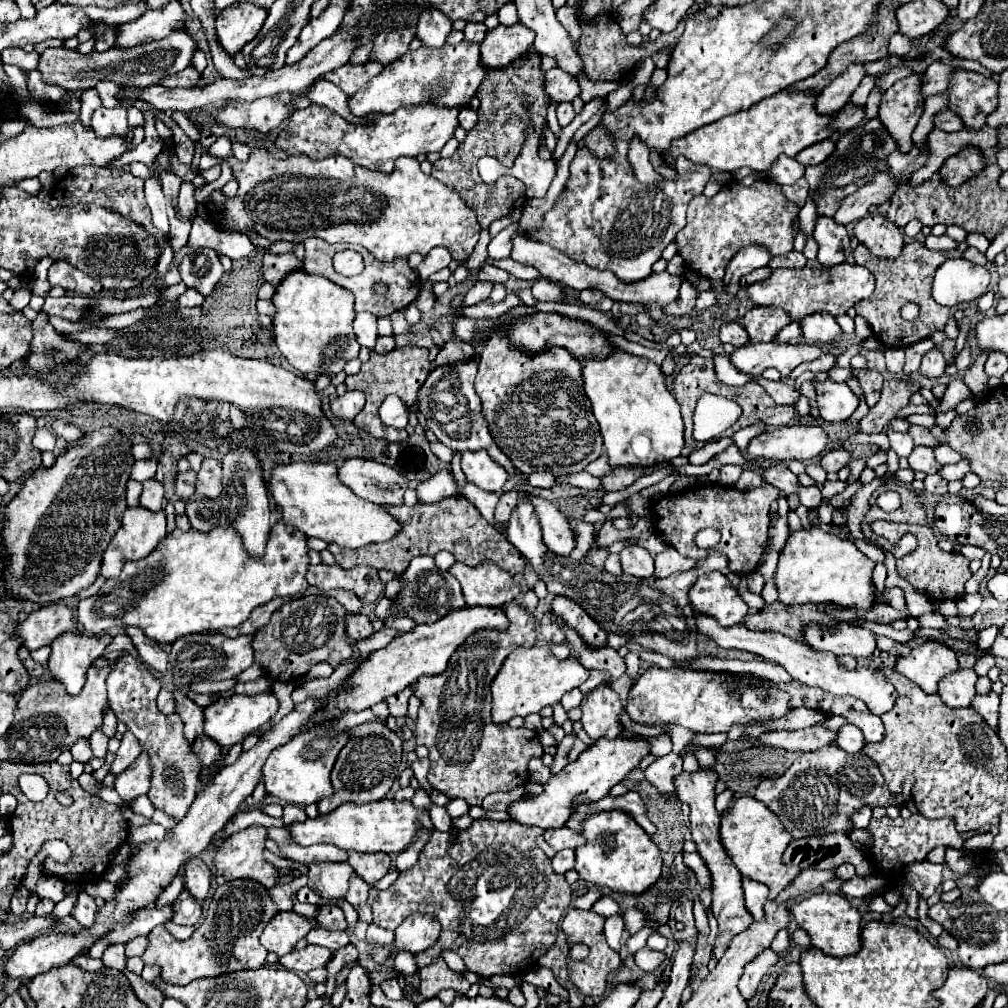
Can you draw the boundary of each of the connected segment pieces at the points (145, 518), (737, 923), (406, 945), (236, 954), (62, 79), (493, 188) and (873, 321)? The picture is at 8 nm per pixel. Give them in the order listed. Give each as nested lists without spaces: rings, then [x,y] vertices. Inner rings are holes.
[[[128,507],[122,515],[122,527],[112,537],[108,549],[102,555],[102,567],[100,577],[104,579],[118,579],[120,569],[126,561],[140,561],[146,559],[160,541],[166,537],[166,511],[146,511],[146,507]]]
[[[696,771],[696,773],[682,773],[676,777],[676,793],[682,803],[688,803],[690,807],[690,823],[692,823],[692,839],[698,845],[698,853],[706,861],[710,873],[712,873],[712,913],[718,921],[718,937],[714,945],[716,959],[722,957],[726,951],[730,939],[738,933],[742,933],[750,923],[752,917],[744,909],[744,897],[742,897],[742,875],[734,867],[734,863],[724,853],[724,847],[718,837],[718,825],[720,825],[720,813],[714,809],[714,785],[718,781],[718,775],[714,771]]]
[[[410,915],[394,933],[396,951],[408,951],[412,955],[418,955],[434,945],[440,933],[440,923],[430,915]]]
[[[236,879],[234,885],[224,883],[216,887],[204,923],[198,925],[190,939],[174,939],[162,925],[158,925],[150,931],[150,935],[146,935],[148,947],[142,959],[146,965],[158,965],[162,979],[170,985],[188,985],[194,979],[218,977],[242,969],[258,969],[264,965],[268,955],[258,937],[276,913],[276,903],[260,883],[244,879]]]
[[[174,31],[166,39],[144,43],[138,47],[112,47],[104,53],[92,51],[82,55],[78,51],[68,51],[64,47],[48,47],[38,63],[38,71],[42,73],[46,83],[56,83],[62,89],[92,89],[98,81],[114,81],[116,85],[138,85],[150,87],[162,81],[162,77],[170,73],[180,73],[192,63],[192,57],[198,49],[198,41],[190,31]]]
[[[530,49],[528,57],[516,61],[506,71],[488,71],[488,75],[484,77],[484,81],[476,91],[476,97],[480,99],[478,125],[472,131],[468,131],[466,139],[460,143],[460,147],[452,157],[434,161],[432,177],[436,177],[444,185],[460,193],[460,197],[476,211],[480,227],[488,229],[488,225],[494,219],[508,217],[514,209],[526,205],[526,185],[510,175],[500,177],[494,185],[486,185],[478,175],[476,161],[484,155],[492,155],[502,165],[512,167],[518,151],[522,151],[526,143],[526,131],[538,131],[540,141],[544,143],[546,111],[550,105],[550,95],[546,95],[544,89],[544,71],[540,67],[540,55],[534,49]]]
[[[920,241],[908,243],[902,247],[902,255],[898,259],[878,259],[876,255],[870,255],[862,243],[858,243],[852,251],[852,257],[858,265],[864,265],[870,269],[870,273],[876,277],[876,289],[868,299],[862,299],[854,305],[856,313],[862,315],[876,337],[888,345],[888,347],[908,347],[920,339],[926,339],[932,331],[944,329],[946,321],[954,315],[954,309],[942,307],[932,297],[932,279],[936,269],[948,261],[944,251],[930,251]],[[906,301],[914,301],[920,305],[920,317],[916,321],[904,321],[900,317],[900,307]]]

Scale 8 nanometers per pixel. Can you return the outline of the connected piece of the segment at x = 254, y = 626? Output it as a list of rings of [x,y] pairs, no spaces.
[[[272,599],[270,603],[266,603],[266,605],[262,605],[262,607],[256,607],[256,609],[252,611],[252,615],[250,615],[250,619],[248,619],[246,623],[242,623],[242,625],[238,625],[238,627],[234,627],[234,629],[222,629],[222,633],[224,633],[224,635],[228,635],[228,637],[254,635],[254,631],[262,629],[262,627],[270,621],[272,611],[274,611],[274,609],[278,609],[282,603],[288,603],[288,601],[290,601],[290,599]]]

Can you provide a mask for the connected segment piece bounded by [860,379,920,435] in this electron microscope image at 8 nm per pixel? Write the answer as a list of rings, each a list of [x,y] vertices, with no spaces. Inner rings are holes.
[[[900,379],[884,381],[882,387],[882,397],[880,401],[870,409],[870,413],[860,421],[860,431],[862,433],[886,433],[890,421],[896,417],[896,413],[908,405],[908,397],[918,391],[918,385],[904,383]]]

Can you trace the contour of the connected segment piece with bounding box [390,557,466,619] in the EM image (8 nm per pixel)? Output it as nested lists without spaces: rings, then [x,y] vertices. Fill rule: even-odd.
[[[414,557],[410,561],[410,567],[406,567],[406,571],[398,577],[402,583],[400,593],[396,595],[396,599],[392,599],[392,617],[396,617],[398,611],[406,611],[408,607],[422,607],[422,609],[460,609],[464,607],[464,600],[460,583],[446,571],[440,571],[434,563],[434,557]]]

